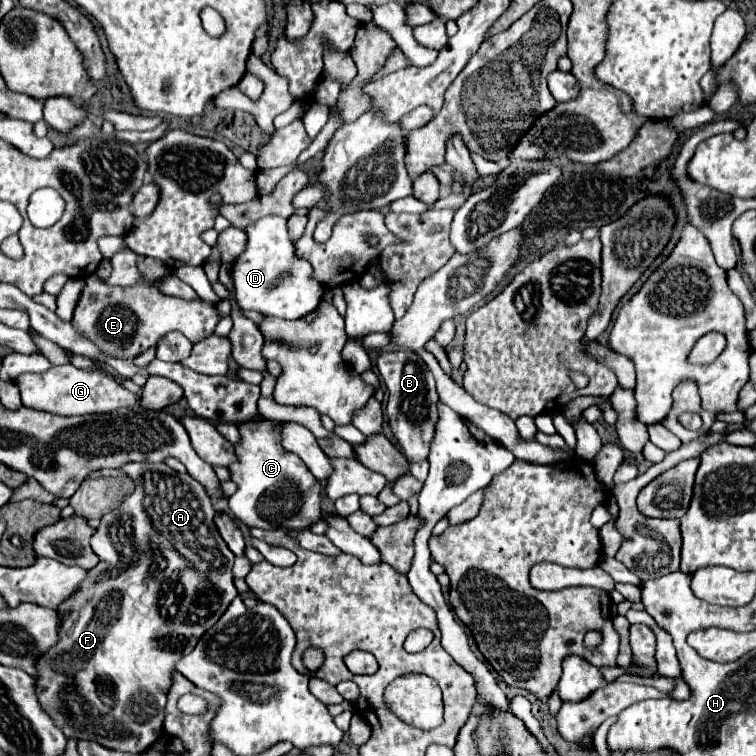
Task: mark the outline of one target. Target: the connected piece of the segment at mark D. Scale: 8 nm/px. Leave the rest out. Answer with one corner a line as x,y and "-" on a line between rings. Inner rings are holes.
271,215
251,223
245,231
247,247
231,265
235,299
239,307
243,311
253,309
283,319
299,319
315,311
315,305
321,299
321,287
315,279
311,279
311,263
305,259
295,259
293,243
287,237
287,221
-
287,271
291,271
291,275
287,275
-
279,275
287,275
287,279
279,283

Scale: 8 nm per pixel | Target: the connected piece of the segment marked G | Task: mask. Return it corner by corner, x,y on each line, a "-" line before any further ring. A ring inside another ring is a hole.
71,363
51,367
44,373
25,373
15,379
21,401
25,407
57,413
57,415
87,415
87,413
111,413
121,407
133,407
139,395
121,387
111,375
99,369
77,369

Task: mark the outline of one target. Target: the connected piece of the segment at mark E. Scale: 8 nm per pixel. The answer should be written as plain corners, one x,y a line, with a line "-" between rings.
137,257
137,269
141,273
141,281
133,287
113,287
103,281
97,273
85,277
83,293
77,301
73,321
87,339
95,339
99,349
105,355
115,355
119,359
135,359
149,347
155,347
157,339
171,331
181,331
191,343
197,343
213,333
219,323
217,307
205,303
203,299
185,301
179,297
169,297
161,293
153,283
165,277
165,263
151,257

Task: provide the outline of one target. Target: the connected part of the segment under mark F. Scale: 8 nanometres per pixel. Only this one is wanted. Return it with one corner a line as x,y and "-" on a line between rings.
127,463
119,469
131,475
135,491
121,507
101,517
91,537
91,549
99,557
99,563
87,571
83,587
59,605
59,639
51,651
45,651
35,661
35,695
43,711
47,711
67,739
89,739
115,751
143,753
161,737
163,707
175,663
193,651
199,637
225,613
231,599
239,593
231,577
233,555
215,571
199,571
195,565
187,563
187,559
151,527
151,517
143,507
145,493
141,475
135,471
135,465

